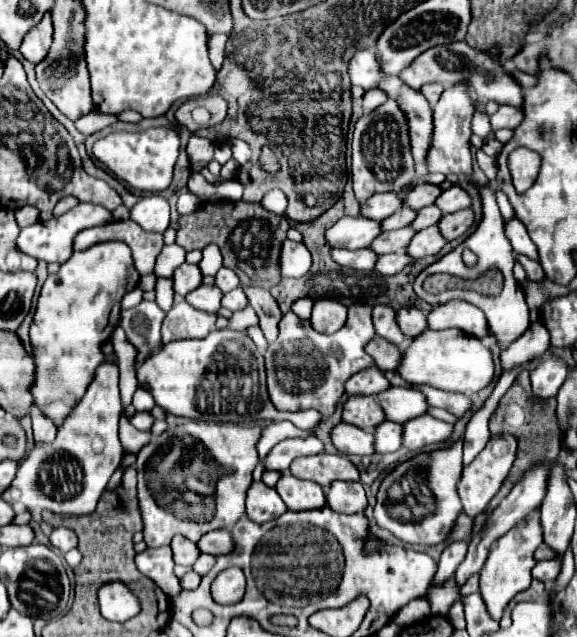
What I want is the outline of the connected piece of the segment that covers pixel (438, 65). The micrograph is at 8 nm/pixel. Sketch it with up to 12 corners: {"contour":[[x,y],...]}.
{"contour":[[466,41],[426,49],[400,79],[412,89],[468,79],[482,101],[522,105],[522,89]]}

